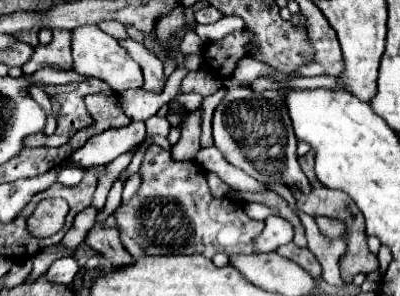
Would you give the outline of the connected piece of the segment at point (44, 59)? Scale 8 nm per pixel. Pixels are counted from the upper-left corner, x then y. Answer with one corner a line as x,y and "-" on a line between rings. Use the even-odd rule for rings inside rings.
53,28
53,40
47,46
37,46
33,58
23,66
23,76
35,74
39,68
58,66
67,68
73,64
71,58
71,31

